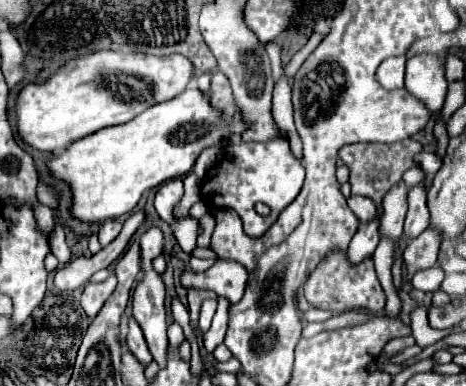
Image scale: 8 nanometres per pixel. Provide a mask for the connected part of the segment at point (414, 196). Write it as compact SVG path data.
M419 183L417 187L413 187L409 191L409 211L405 217L405 227L403 227L403 237L407 237L409 241L419 237L431 223L431 213L427 207L427 197L425 197L425 189L423 183Z

